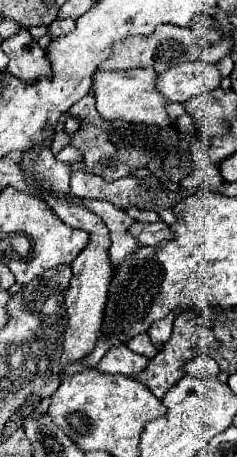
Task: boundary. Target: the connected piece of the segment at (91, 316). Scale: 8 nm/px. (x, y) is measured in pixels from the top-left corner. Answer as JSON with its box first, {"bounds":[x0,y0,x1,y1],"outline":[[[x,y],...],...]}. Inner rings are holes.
{"bounds":[42,195,112,369],"outline":[[[42,195],[44,201],[54,209],[54,213],[70,227],[88,231],[88,247],[80,251],[80,255],[72,263],[72,279],[70,287],[66,291],[66,311],[68,311],[68,331],[64,339],[64,353],[62,353],[62,369],[78,359],[82,359],[86,353],[90,353],[98,341],[100,335],[100,323],[102,323],[102,313],[104,313],[104,303],[106,303],[106,291],[108,283],[112,279],[112,263],[108,259],[108,247],[110,247],[110,237],[108,237],[108,227],[104,221],[94,215],[90,209],[82,205],[72,205],[64,197],[52,197],[52,195]]]}

